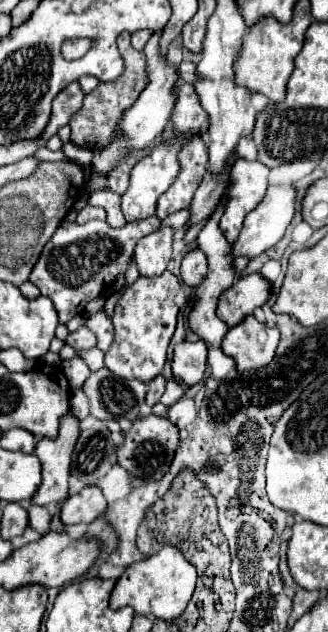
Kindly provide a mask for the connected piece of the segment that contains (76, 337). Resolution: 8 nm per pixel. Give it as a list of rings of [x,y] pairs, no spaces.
[[[81,327],[75,333],[69,333],[69,337],[65,339],[65,343],[71,345],[75,351],[91,349],[91,347],[95,347],[95,335],[87,327]]]

